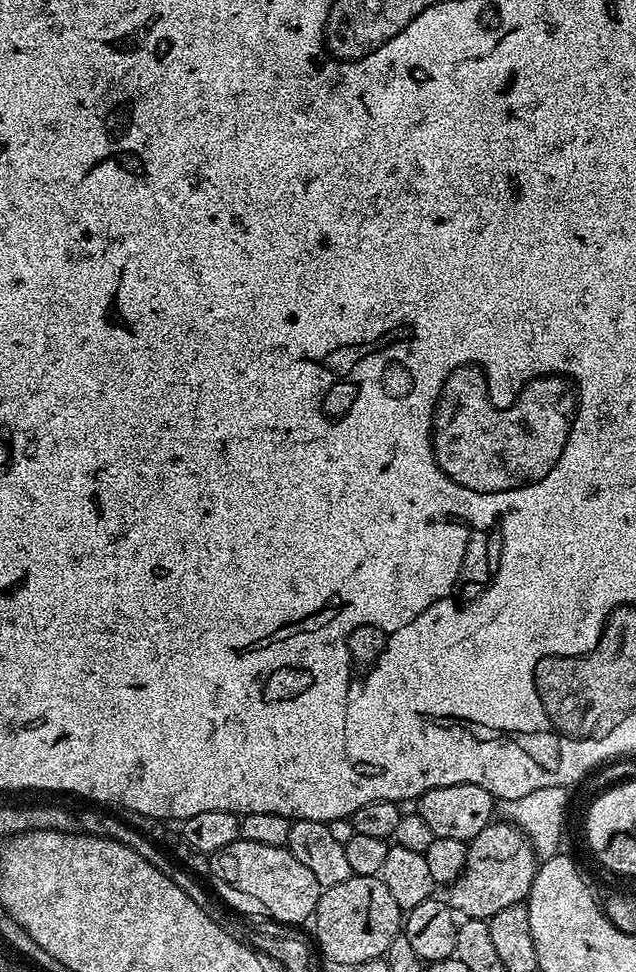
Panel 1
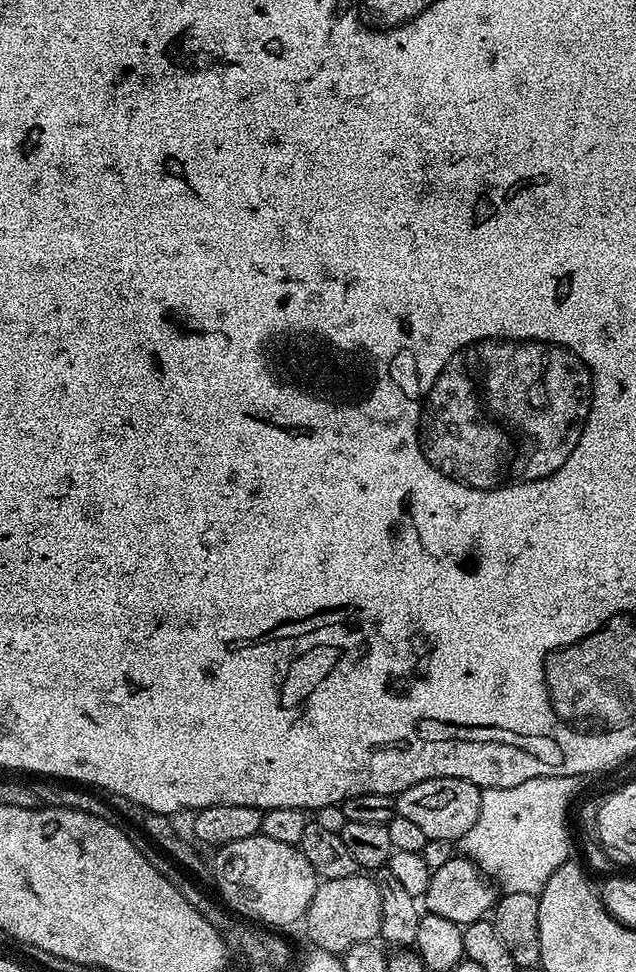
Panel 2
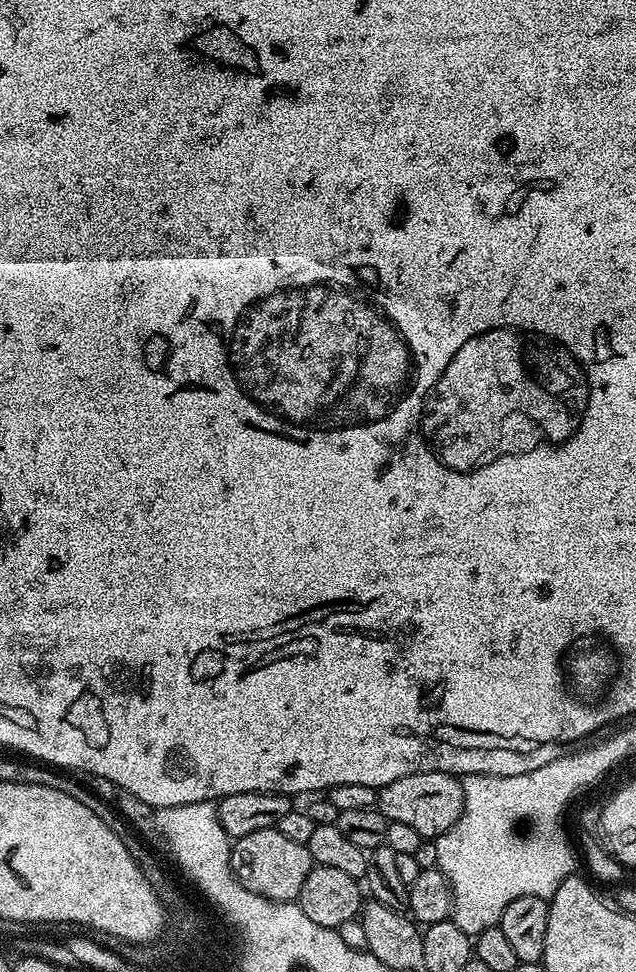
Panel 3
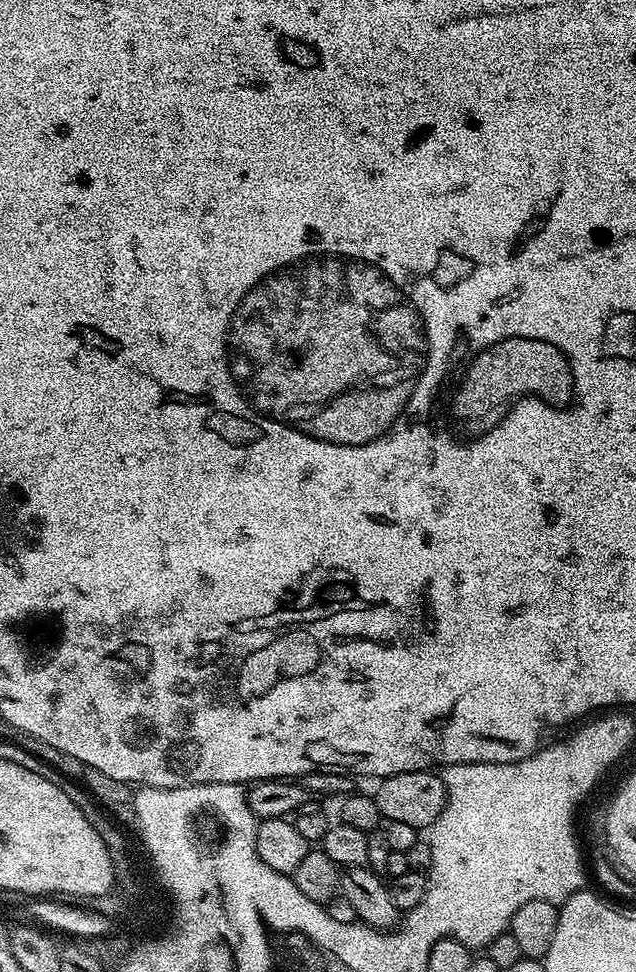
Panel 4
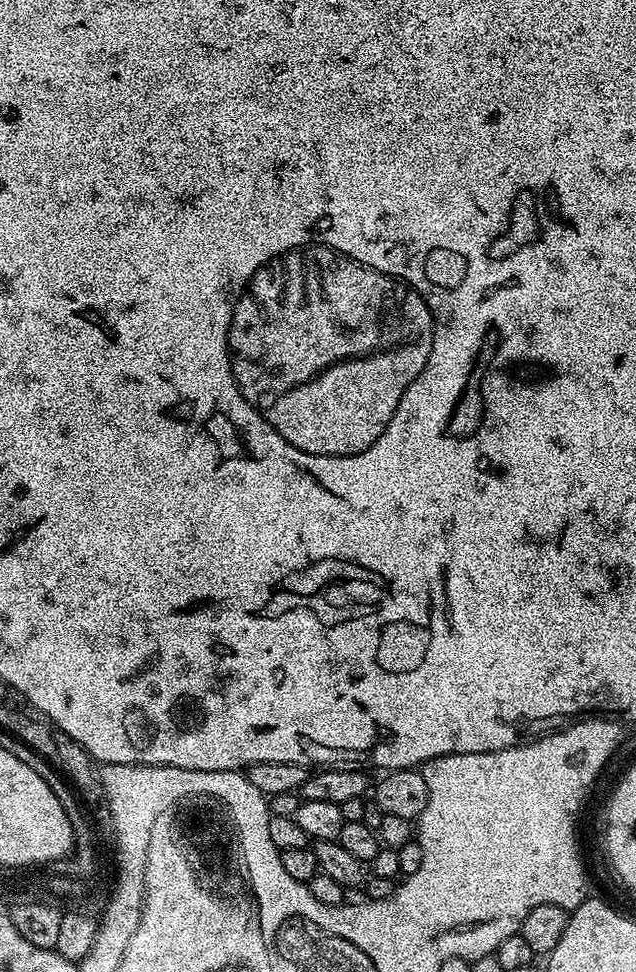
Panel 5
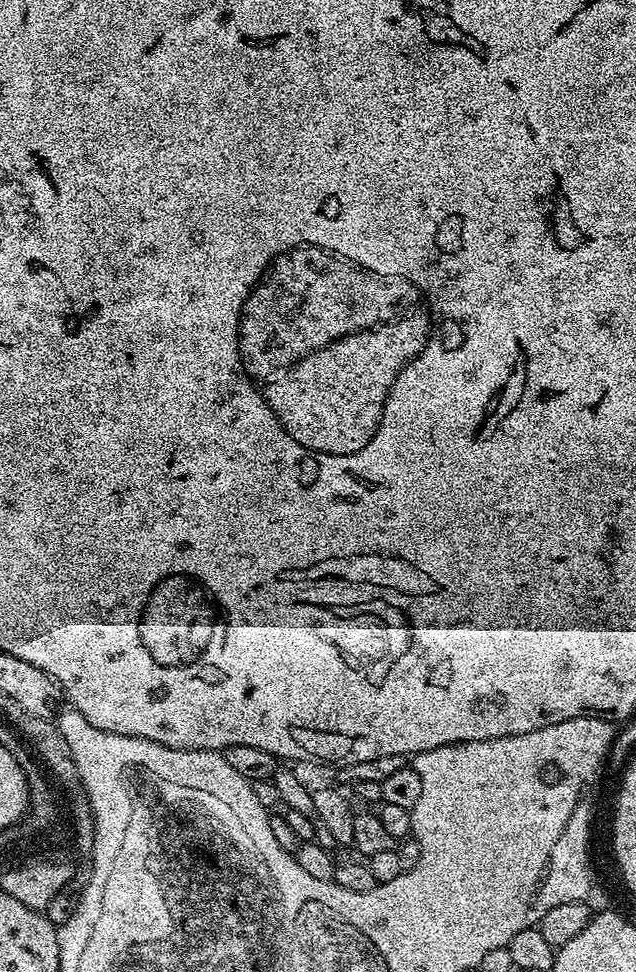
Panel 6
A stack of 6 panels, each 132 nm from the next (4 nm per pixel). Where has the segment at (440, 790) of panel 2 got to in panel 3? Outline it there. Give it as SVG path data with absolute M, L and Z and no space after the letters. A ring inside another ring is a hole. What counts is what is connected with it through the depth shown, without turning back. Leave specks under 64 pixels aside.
M451 772L406 774L406 778L398 778L379 789L376 808L387 821L403 822L418 830L422 838L435 838L458 822L464 809L464 785Z

